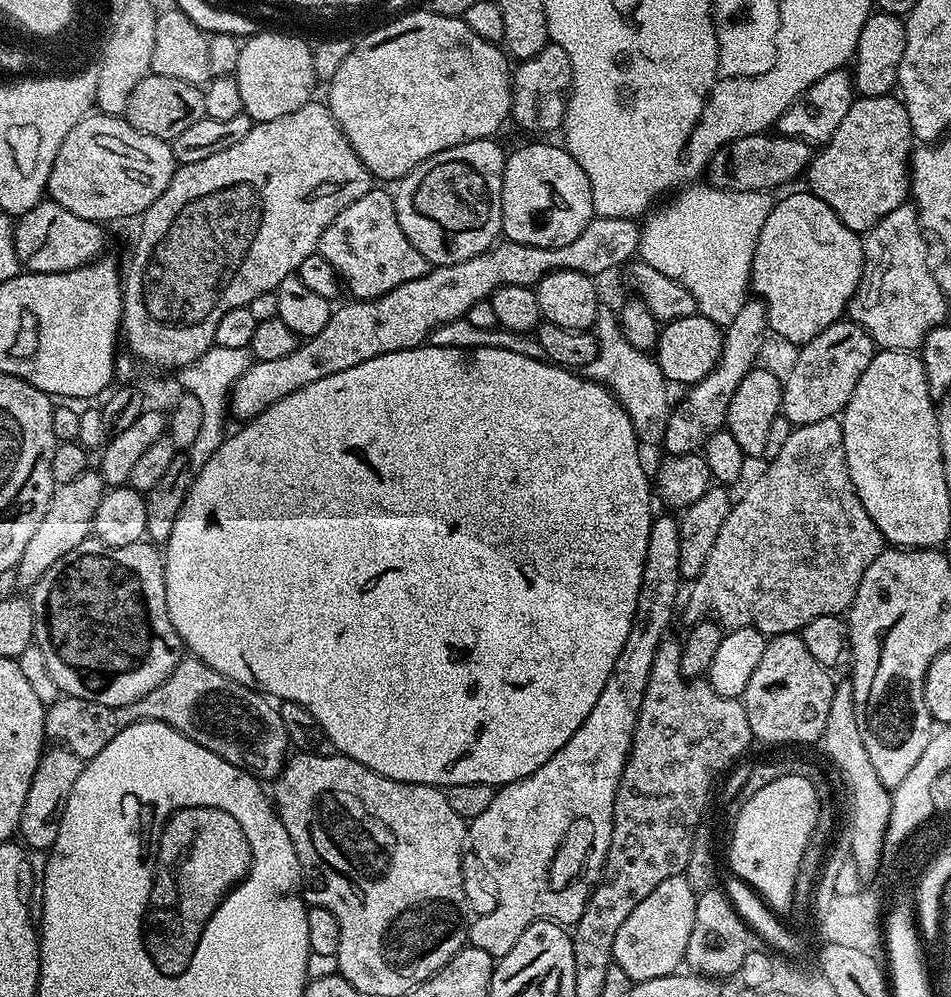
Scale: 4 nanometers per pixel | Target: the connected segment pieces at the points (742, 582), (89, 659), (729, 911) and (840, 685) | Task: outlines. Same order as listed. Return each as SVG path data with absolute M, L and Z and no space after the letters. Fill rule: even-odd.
M831 416L822 422L810 422L793 427L790 438L786 438L782 450L778 450L778 458L767 461L766 467L768 469L741 494L740 500L738 496L738 499L733 503L726 522L722 522L722 530L718 530L718 542L714 542L714 550L710 550L710 558L706 558L706 566L702 566L700 575L691 581L692 589L689 592L687 589L682 616L688 619L689 625L697 624L698 621L711 617L725 630L753 628L766 638L781 636L787 632L799 633L800 629L806 626L806 622L810 622L813 618L840 616L847 613L854 594L862 582L862 574L866 574L870 562L874 562L874 558L878 558L878 554L886 547L884 536L878 530L878 526L874 526L870 514L866 514L866 506L862 506L862 498L858 498L856 487L848 473L844 443L842 442L842 423L837 417Z
M89 538L84 540L70 554L62 554L38 583L31 585L30 599L34 610L34 643L42 650L42 658L46 658L46 670L50 670L50 678L59 686L61 693L74 698L86 698L86 702L98 702L102 706L126 706L130 702L138 702L154 690L154 686L162 686L166 678L185 655L186 649L178 630L174 630L174 622L170 622L170 610L166 610L166 574L161 549L152 542L141 542L130 546L106 546L100 540Z
M719 887L707 888L696 898L694 930L690 930L690 942L684 955L687 967L690 966L692 968L689 969L709 978L735 977L742 966L742 958L746 958L746 954L750 951L747 946L749 937L748 925L736 913L725 892Z
M844 678L842 681L838 680L833 687L830 711L826 718L826 724L823 727L820 746L823 746L827 756L838 768L848 786L850 794L850 827L848 827L847 833L850 836L853 865L860 874L870 874L877 868L882 858L882 850L885 851L886 848L885 840L891 814L892 798L891 791L878 778L874 764L870 762L870 754L867 753L865 746L862 745L862 734L858 731L857 714L854 710L854 694L851 679Z

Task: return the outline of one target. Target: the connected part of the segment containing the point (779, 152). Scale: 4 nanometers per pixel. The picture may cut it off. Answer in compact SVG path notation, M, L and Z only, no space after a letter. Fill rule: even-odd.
M779 134L743 136L731 144L722 146L710 158L706 169L707 183L713 188L734 192L762 192L780 188L791 180L805 175L814 155L813 145L807 140L790 138Z

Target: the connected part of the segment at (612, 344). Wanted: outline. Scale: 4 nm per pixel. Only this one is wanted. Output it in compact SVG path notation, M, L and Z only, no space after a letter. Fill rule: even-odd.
M608 306L600 308L592 332L599 342L598 358L582 369L584 378L598 381L612 391L616 400L630 414L636 437L639 438L641 445L645 447L661 445L669 422L672 401L670 402L668 398L668 381L655 357L626 342L620 328L619 317L613 309L612 311L608 309Z

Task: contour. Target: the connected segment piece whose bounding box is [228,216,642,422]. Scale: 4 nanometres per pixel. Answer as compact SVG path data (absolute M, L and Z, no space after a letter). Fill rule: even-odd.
M596 216L586 226L586 230L582 230L582 234L578 234L578 238L574 238L574 242L566 242L566 246L558 246L557 248L543 248L542 246L526 246L525 244L514 244L511 242L500 242L488 249L487 252L478 254L474 258L470 258L466 262L458 262L457 264L442 264L433 267L422 278L411 280L410 282L402 282L402 286L394 286L394 290L390 290L386 294L382 294L373 300L358 300L353 299L352 304L344 304L335 309L330 318L330 322L326 322L326 326L322 326L322 330L317 336L309 336L303 342L297 343L296 349L290 354L286 354L286 358L274 358L270 362L255 361L251 367L248 368L246 374L242 374L242 378L238 378L238 382L234 382L231 393L228 398L228 410L234 417L237 416L237 421L247 422L253 420L258 414L262 414L262 410L266 410L270 406L274 406L274 402L278 402L278 398L286 398L286 394L294 394L294 390L302 390L302 386L310 386L310 382L318 382L318 378L326 378L330 374L338 374L338 370L350 370L350 366L358 366L358 362L366 362L370 358L378 358L382 354L390 354L398 350L406 350L407 348L419 348L429 339L432 328L436 328L439 324L452 324L455 320L463 321L467 317L470 306L474 306L474 302L482 302L489 299L492 293L500 289L504 284L517 284L518 286L535 286L545 274L548 272L557 272L558 270L578 270L582 274L593 278L600 278L603 272L612 272L623 269L637 255L640 247L640 233L642 231L641 225L635 219L623 216L622 218L614 218L613 216Z

